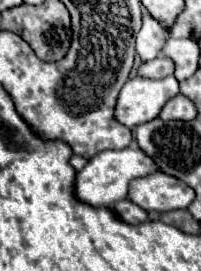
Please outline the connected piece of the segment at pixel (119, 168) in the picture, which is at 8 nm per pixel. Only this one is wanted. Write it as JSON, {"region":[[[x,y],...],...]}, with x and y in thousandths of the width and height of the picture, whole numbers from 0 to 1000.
{"region":[[[642,539],[612,554],[522,554],[473,568],[423,605],[423,620],[383,635],[363,672],[363,708],[373,708],[373,731],[413,753],[443,753],[463,768],[552,768],[582,738],[632,731],[642,672],[662,657],[701,657],[761,635],[781,635],[781,620],[761,620],[761,590],[741,590],[741,576],[721,576],[672,539]]]}

